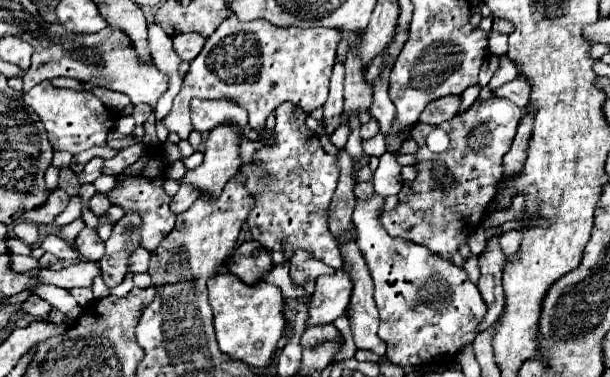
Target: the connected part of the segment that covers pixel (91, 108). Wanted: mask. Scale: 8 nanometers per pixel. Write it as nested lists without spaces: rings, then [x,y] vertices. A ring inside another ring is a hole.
[[[46,81],[32,87],[22,97],[24,103],[30,105],[44,123],[48,141],[54,151],[80,153],[96,145],[106,145],[106,137],[116,125],[116,115],[108,107],[104,107],[104,103],[92,93],[78,93],[74,89],[56,89]]]

